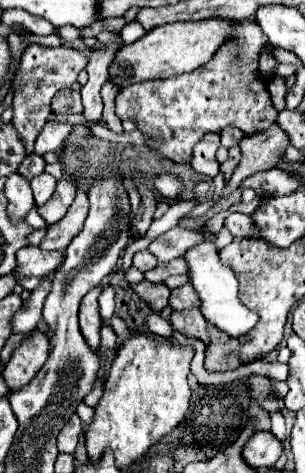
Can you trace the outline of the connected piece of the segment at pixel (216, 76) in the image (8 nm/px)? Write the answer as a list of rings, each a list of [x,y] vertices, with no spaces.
[[[234,20],[232,38],[216,50],[210,62],[182,76],[122,88],[116,98],[116,114],[122,120],[134,118],[138,130],[152,142],[150,146],[172,162],[190,162],[194,144],[200,142],[204,134],[222,132],[226,126],[234,126],[246,136],[260,134],[278,118],[278,110],[270,102],[266,80],[258,72],[260,52],[266,42],[266,34],[256,20]]]

